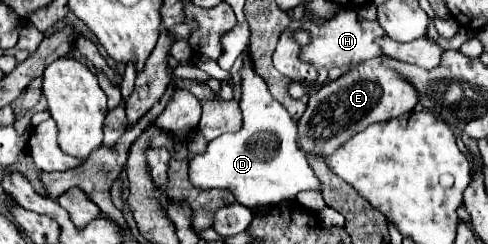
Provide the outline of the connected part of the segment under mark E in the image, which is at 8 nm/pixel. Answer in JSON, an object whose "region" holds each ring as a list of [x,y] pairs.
{"region":[[[373,58],[353,66],[341,78],[323,84],[319,90],[311,92],[307,110],[299,118],[299,146],[305,154],[331,156],[345,140],[349,140],[359,130],[367,128],[373,122],[383,122],[397,118],[405,112],[411,112],[419,102],[419,94],[409,80],[399,72],[387,68],[383,58]]]}

